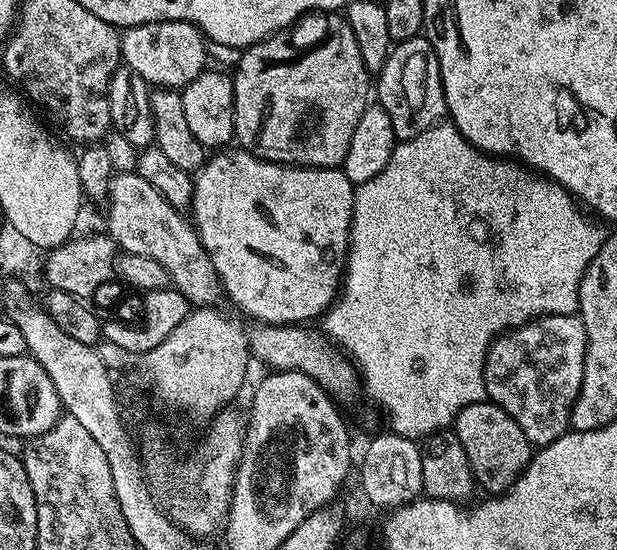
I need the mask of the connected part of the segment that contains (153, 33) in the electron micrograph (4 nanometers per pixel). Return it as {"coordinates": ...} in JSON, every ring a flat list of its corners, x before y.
{"coordinates":[[159,21,158,23,144,23,138,27,128,28,121,37,121,58,124,66,131,68,139,77,143,77,145,82,154,88,172,87,183,89,195,77,199,77,202,71,206,70,205,46,207,40,200,31,191,23,183,21]]}

